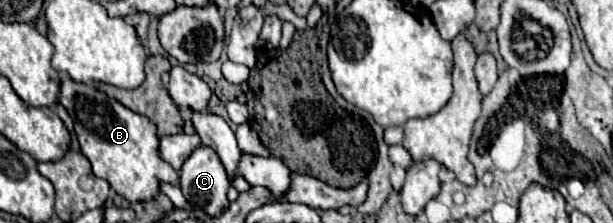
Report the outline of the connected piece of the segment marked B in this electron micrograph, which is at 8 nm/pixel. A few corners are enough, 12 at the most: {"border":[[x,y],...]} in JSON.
{"border":[[62,81],[94,175],[130,203],[178,173],[148,117],[96,87]]}

